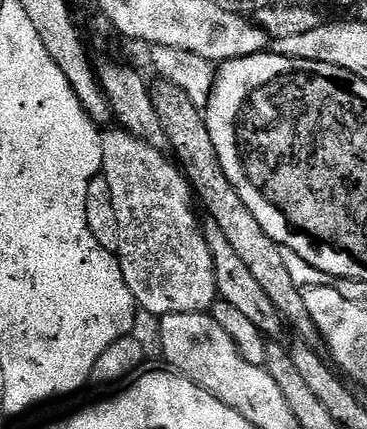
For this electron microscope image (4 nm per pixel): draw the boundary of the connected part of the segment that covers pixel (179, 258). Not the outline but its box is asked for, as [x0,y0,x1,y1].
[101,127,219,310]

